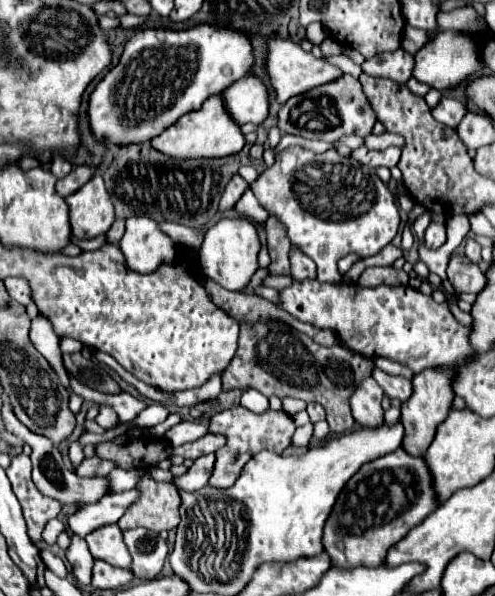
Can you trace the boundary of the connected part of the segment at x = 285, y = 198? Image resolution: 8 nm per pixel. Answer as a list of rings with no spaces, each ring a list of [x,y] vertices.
[[[290,146],[276,156],[274,166],[266,168],[252,184],[250,190],[258,198],[258,202],[274,216],[280,224],[284,224],[288,240],[294,248],[310,256],[318,266],[318,280],[338,284],[338,260],[350,252],[360,254],[362,258],[378,254],[386,244],[394,240],[400,228],[400,214],[396,206],[394,194],[388,186],[376,176],[374,168],[356,162],[350,156],[342,156],[338,150],[328,150],[324,154],[314,154],[300,146]]]

